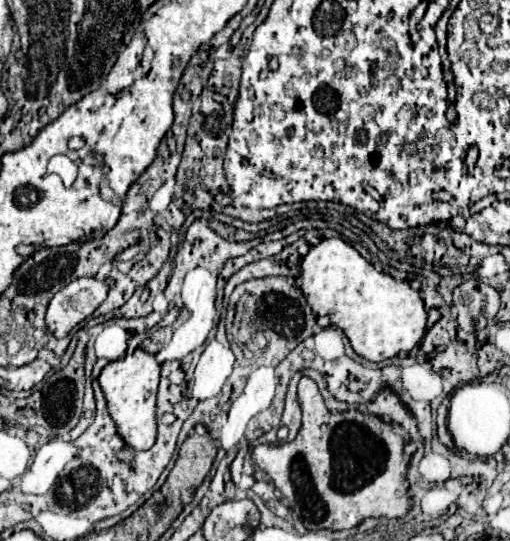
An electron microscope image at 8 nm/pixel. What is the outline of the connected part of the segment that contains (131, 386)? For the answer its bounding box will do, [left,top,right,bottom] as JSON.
[98,348,160,450]

